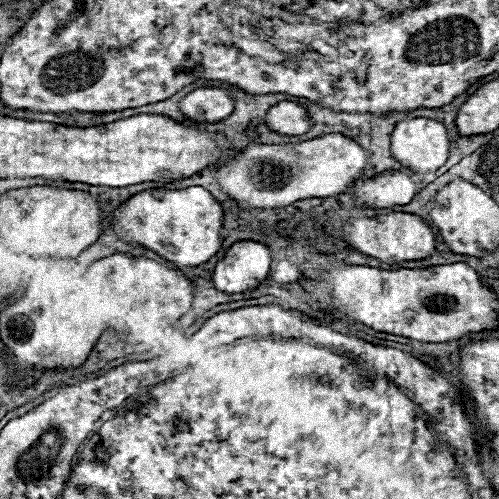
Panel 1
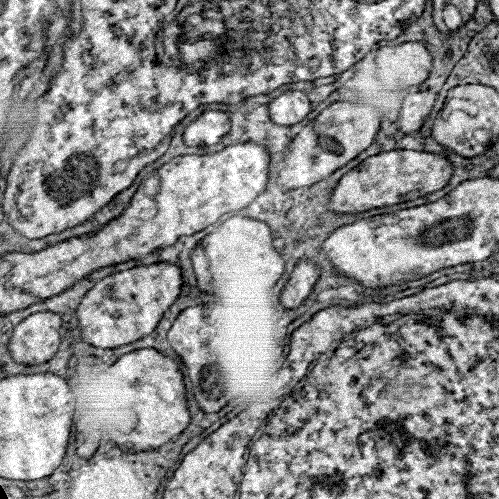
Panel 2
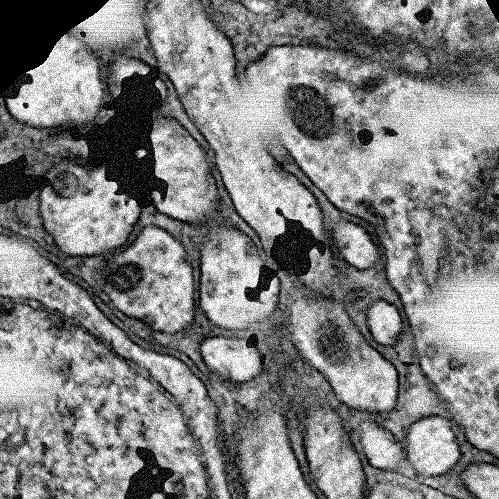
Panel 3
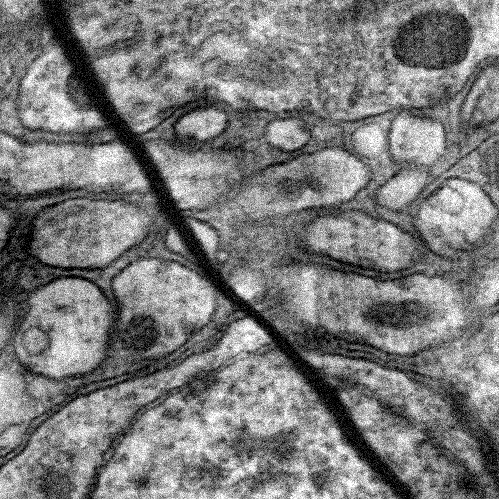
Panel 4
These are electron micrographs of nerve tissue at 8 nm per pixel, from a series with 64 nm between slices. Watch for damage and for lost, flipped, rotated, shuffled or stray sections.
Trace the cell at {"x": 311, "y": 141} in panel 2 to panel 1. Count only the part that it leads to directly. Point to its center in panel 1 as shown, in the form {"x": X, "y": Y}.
{"x": 266, "y": 176}

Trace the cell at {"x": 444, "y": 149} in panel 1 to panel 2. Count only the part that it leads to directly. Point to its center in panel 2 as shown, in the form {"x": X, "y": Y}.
{"x": 399, "y": 67}

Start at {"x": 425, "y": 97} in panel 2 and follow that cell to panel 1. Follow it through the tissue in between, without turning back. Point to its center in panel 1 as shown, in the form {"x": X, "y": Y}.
{"x": 388, "y": 189}

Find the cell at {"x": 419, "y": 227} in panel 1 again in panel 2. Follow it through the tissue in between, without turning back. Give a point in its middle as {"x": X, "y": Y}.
{"x": 384, "y": 179}

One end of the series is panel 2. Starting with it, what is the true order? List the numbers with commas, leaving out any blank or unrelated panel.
2, 4, 3, 1

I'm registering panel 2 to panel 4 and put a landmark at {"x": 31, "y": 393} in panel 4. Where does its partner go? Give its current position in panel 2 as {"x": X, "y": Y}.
{"x": 142, "y": 470}

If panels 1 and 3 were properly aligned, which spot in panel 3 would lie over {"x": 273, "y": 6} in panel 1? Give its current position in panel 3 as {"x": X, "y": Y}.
{"x": 471, "y": 250}

